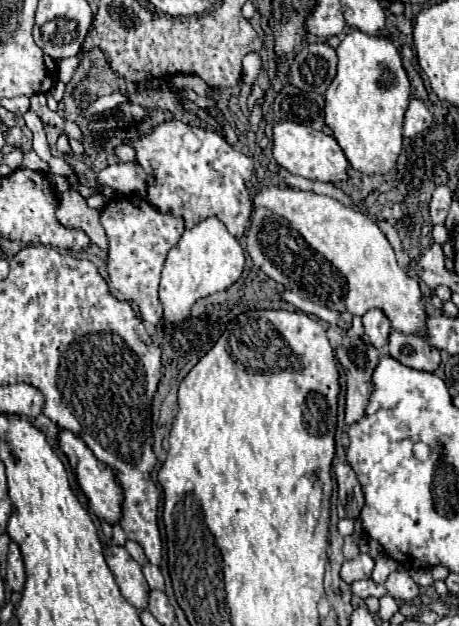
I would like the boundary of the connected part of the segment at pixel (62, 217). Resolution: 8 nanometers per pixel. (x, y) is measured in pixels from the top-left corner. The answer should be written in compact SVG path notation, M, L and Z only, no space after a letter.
M74 172L74 176L48 174L46 178L50 180L56 194L60 196L56 220L64 228L86 232L94 244L98 244L102 250L106 250L106 234L102 232L102 226L98 224L100 212L88 208L84 196L78 192L78 184L76 184L78 174L76 172Z

